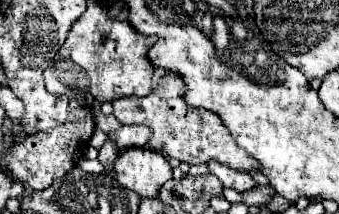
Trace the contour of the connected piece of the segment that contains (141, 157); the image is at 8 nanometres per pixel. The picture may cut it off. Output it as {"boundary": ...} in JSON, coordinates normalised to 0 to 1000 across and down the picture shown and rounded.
{"boundary":[[[360,692],[336,748],[336,794],[342,841],[419,925],[454,925],[478,860],[507,832],[496,748],[437,692]]]}

